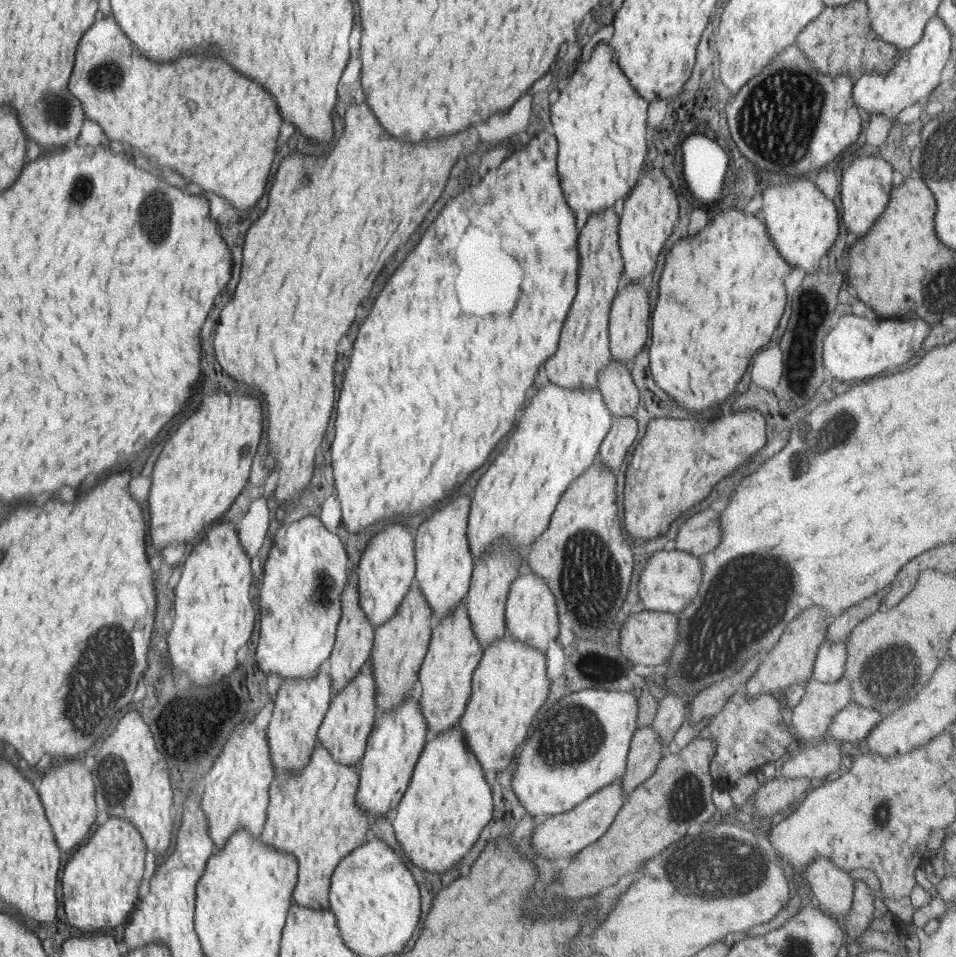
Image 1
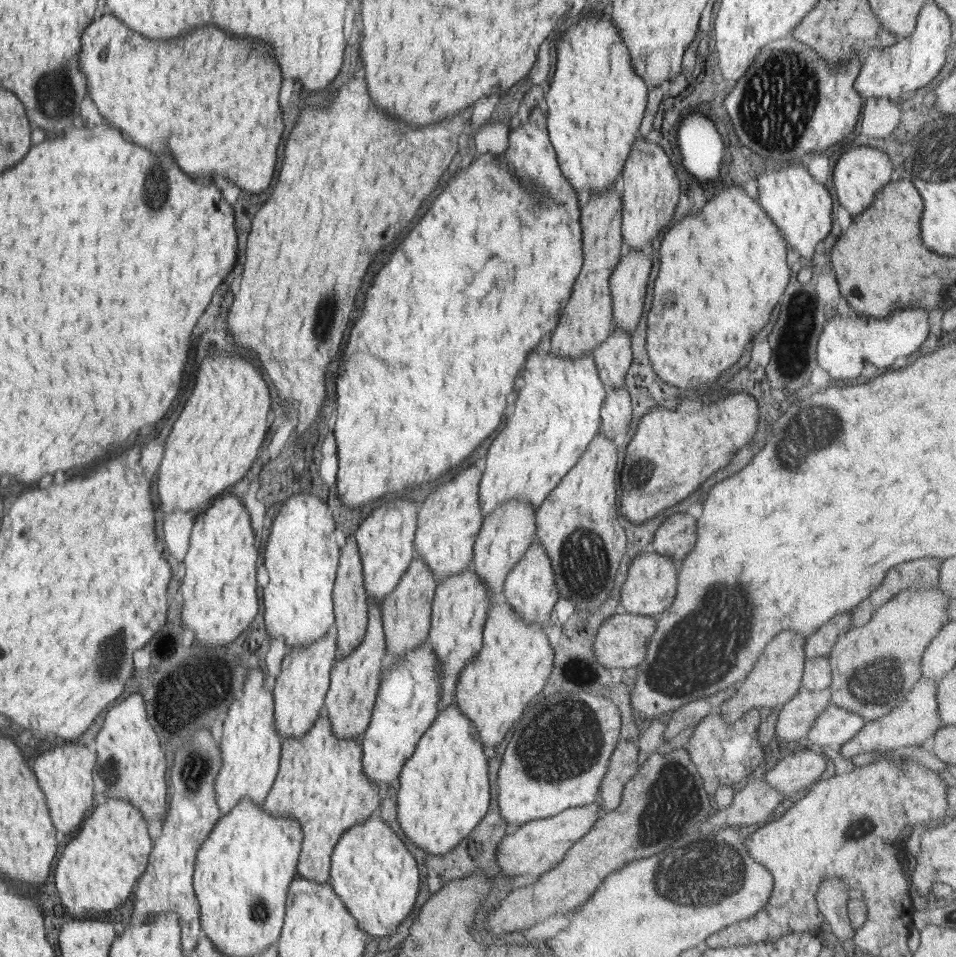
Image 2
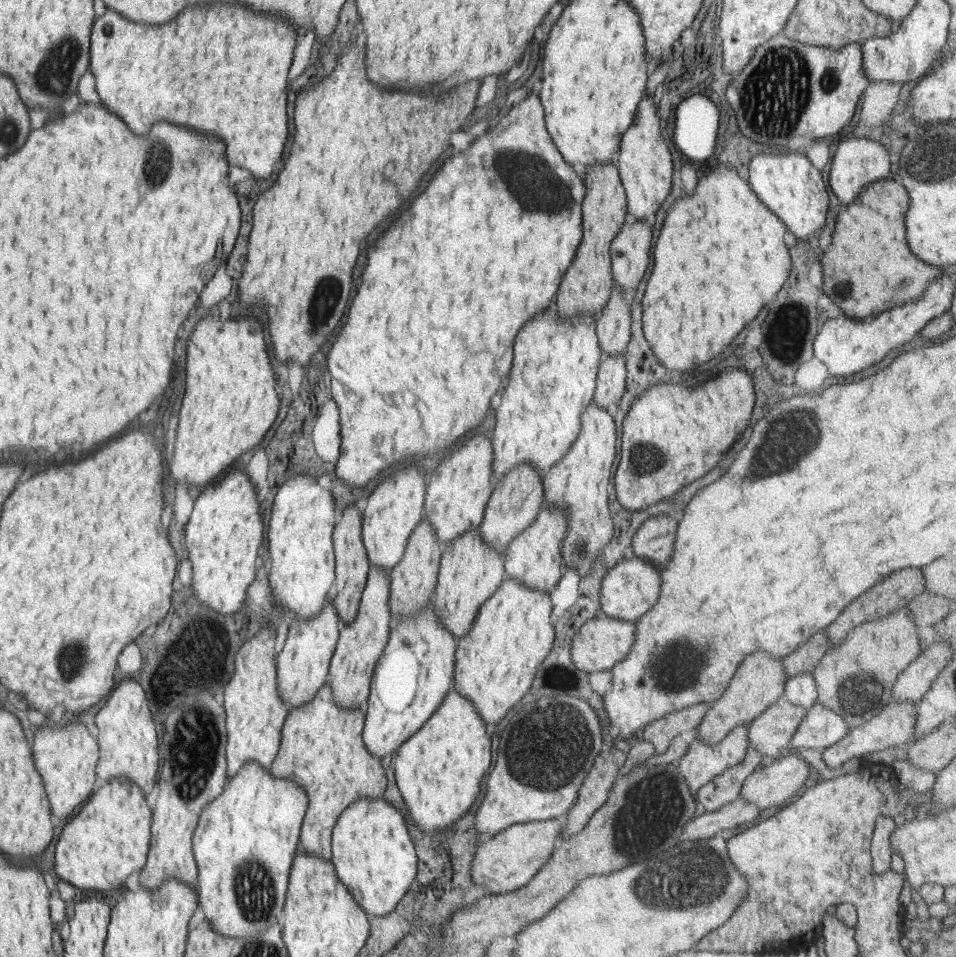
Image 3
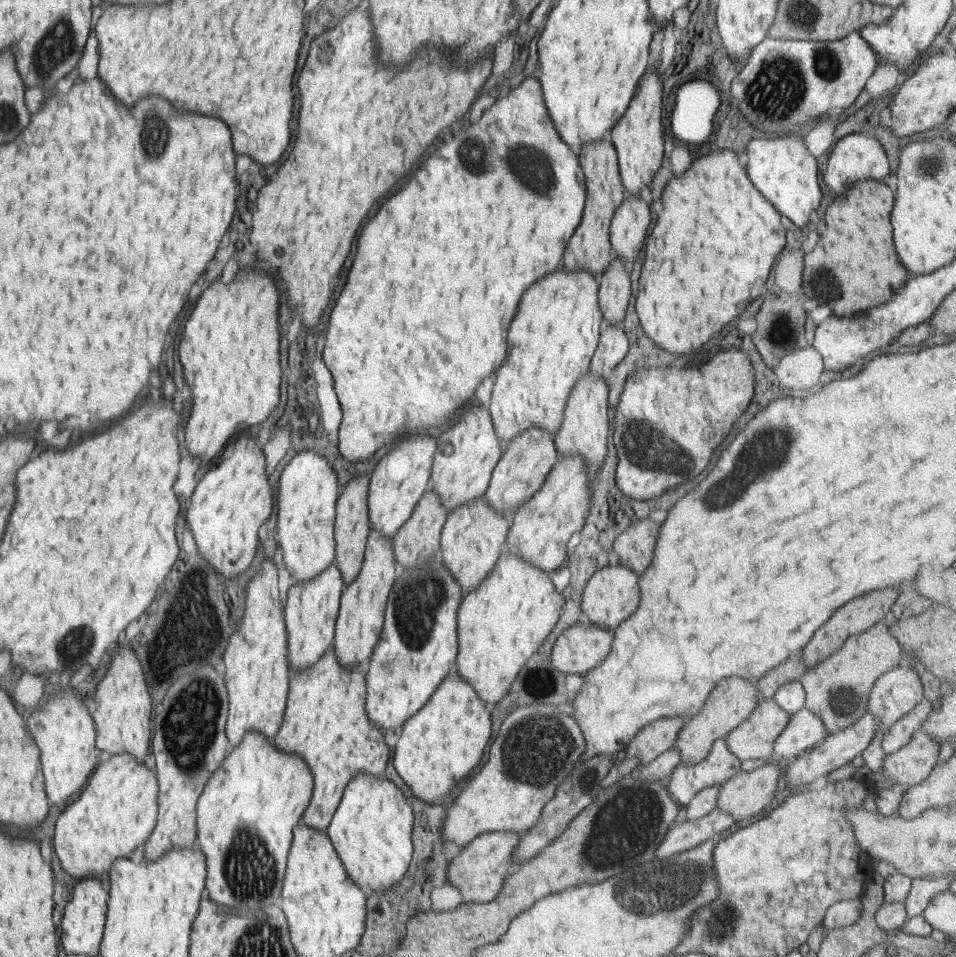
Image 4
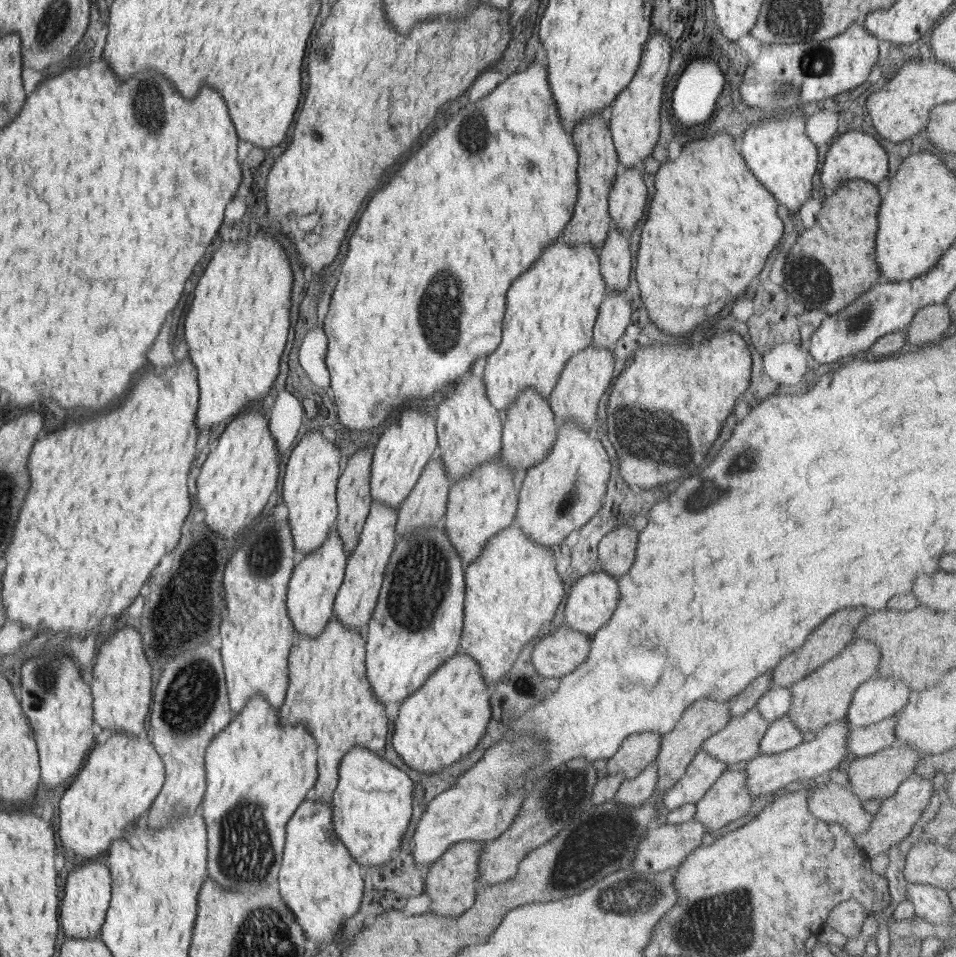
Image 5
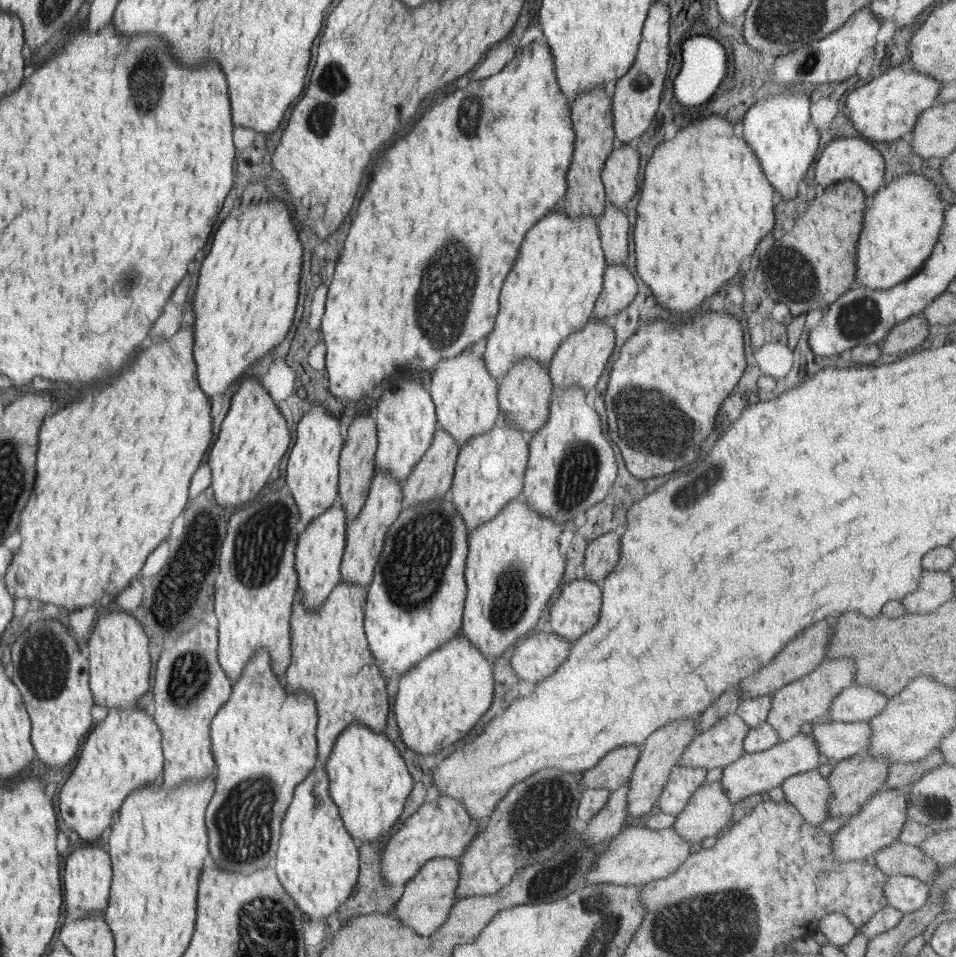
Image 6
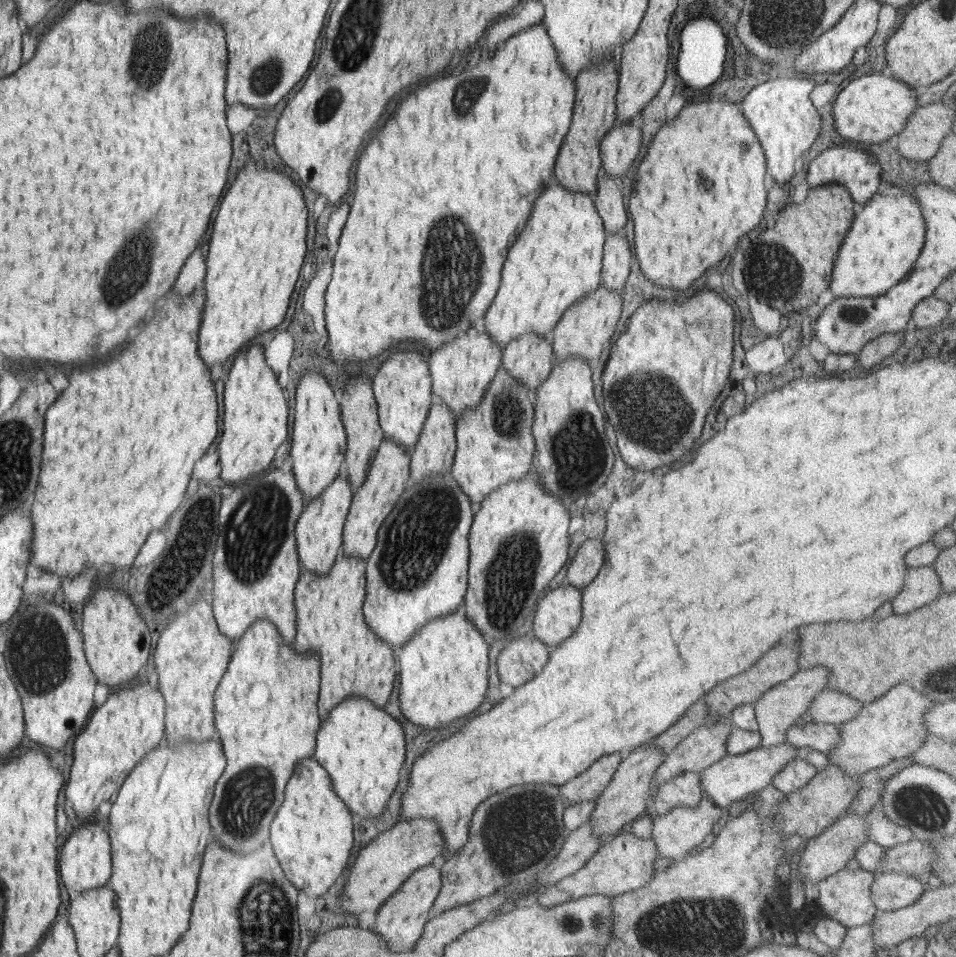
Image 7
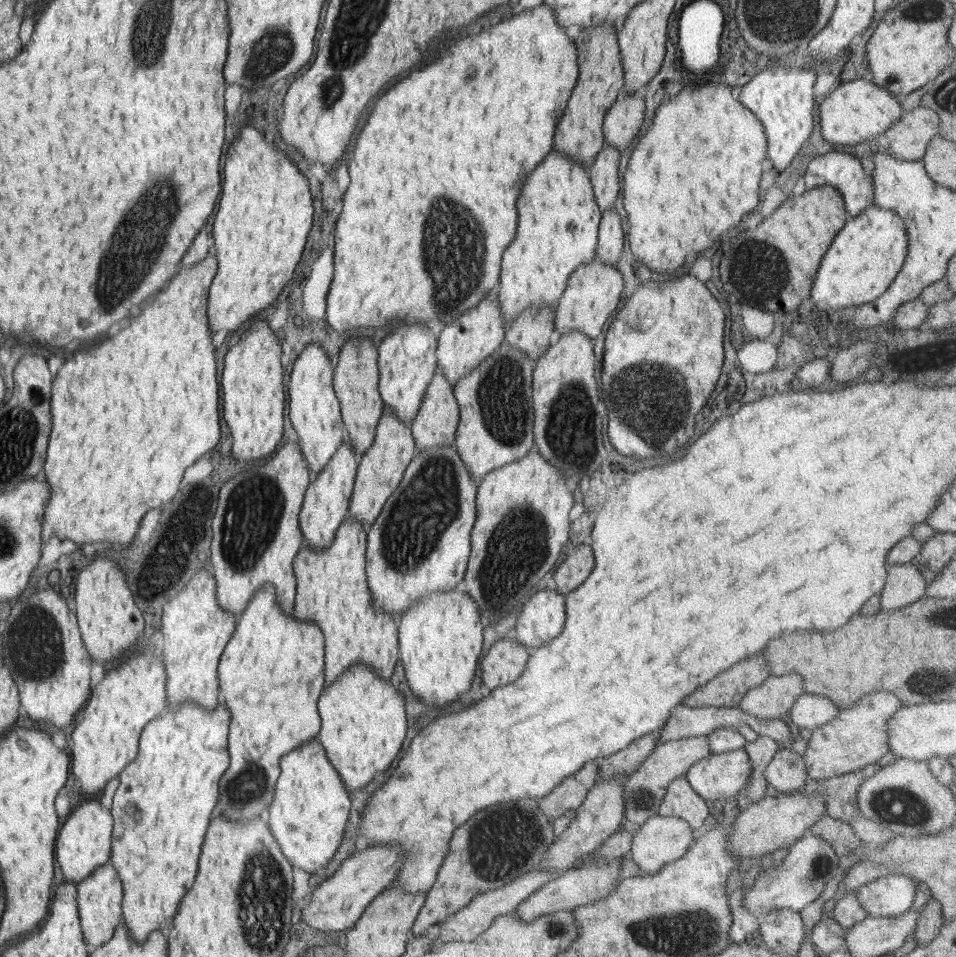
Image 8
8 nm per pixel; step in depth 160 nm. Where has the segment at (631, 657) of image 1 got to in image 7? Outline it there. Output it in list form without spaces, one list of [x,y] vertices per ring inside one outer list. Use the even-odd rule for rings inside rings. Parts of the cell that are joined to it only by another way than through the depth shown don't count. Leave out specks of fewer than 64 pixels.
[[[517,635],[500,651],[497,669],[501,682],[513,687],[532,680],[549,659],[552,649],[532,635]]]

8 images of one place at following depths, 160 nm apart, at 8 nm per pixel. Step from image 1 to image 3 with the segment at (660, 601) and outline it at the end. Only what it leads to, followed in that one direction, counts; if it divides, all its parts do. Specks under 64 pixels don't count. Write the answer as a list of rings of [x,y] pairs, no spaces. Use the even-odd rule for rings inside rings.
[[[636,556],[633,559],[623,558],[602,579],[600,615],[636,623],[658,602],[660,591],[660,568]]]

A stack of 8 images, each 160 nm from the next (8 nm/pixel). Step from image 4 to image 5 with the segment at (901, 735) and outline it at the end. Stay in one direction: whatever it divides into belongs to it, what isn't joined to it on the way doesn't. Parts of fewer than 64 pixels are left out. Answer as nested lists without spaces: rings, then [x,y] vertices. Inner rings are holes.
[[[889,717],[868,727],[850,726],[846,754],[851,758],[864,757],[896,745],[894,724],[894,717]]]

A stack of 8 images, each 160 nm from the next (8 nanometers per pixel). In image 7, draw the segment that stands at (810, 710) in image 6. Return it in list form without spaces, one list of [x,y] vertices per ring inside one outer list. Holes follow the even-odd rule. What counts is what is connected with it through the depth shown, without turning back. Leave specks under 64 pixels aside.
[[[824,666],[799,670],[788,680],[773,686],[758,698],[758,701],[754,703],[754,716],[759,726],[758,732],[762,736],[761,747],[779,746],[787,740],[790,728],[801,724],[802,715],[808,714],[815,696],[828,688],[829,674],[829,669]]]

